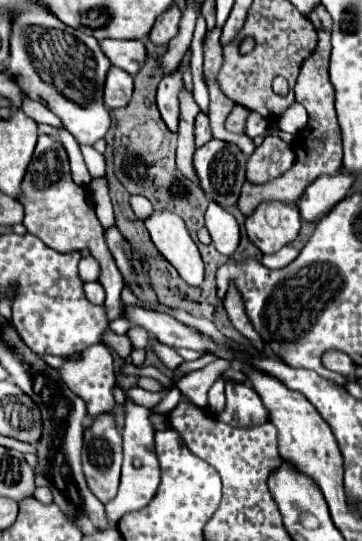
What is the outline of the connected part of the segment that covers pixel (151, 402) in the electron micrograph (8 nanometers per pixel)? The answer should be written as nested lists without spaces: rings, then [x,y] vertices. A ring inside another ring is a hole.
[[[132,387],[128,393],[130,393],[130,397],[134,399],[134,403],[152,409],[152,407],[154,407],[154,405],[156,405],[156,403],[170,391],[170,389],[170,387],[164,387],[162,393],[150,393],[150,391],[144,391],[144,389],[140,389],[140,387]]]

